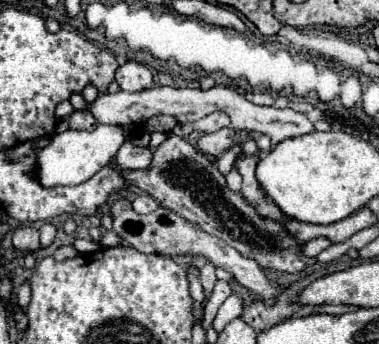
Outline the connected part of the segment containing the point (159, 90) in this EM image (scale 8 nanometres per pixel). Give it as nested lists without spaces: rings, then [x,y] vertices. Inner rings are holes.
[[[154,86],[144,92],[116,92],[116,94],[100,94],[94,104],[90,104],[90,112],[100,124],[144,124],[148,118],[158,116],[158,114],[170,114],[178,122],[192,122],[200,120],[212,112],[224,112],[232,120],[232,128],[236,132],[258,132],[258,134],[268,134],[272,138],[272,146],[280,144],[282,140],[304,136],[314,130],[312,122],[290,108],[278,110],[272,106],[256,106],[248,102],[244,96],[240,96],[236,90],[226,88],[226,86],[214,86],[210,90],[196,90],[196,88],[170,88],[170,86]]]

